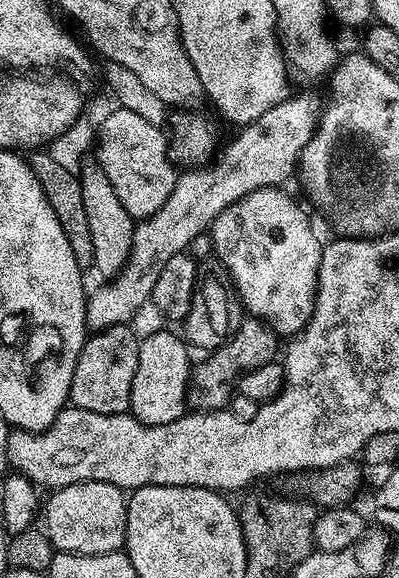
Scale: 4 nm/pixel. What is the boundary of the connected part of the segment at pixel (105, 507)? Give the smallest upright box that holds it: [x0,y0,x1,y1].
[41,480,127,556]

